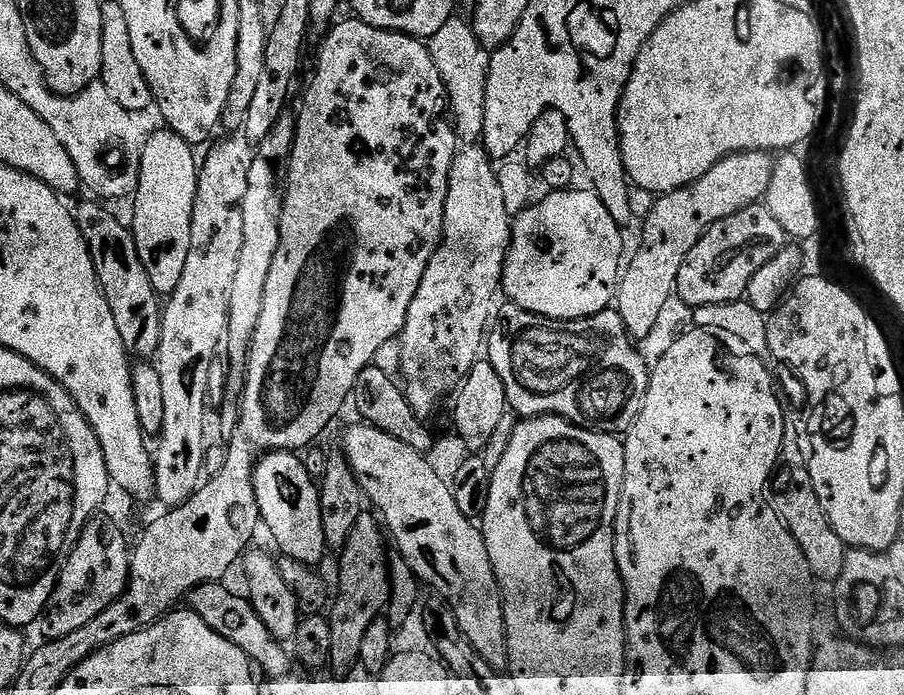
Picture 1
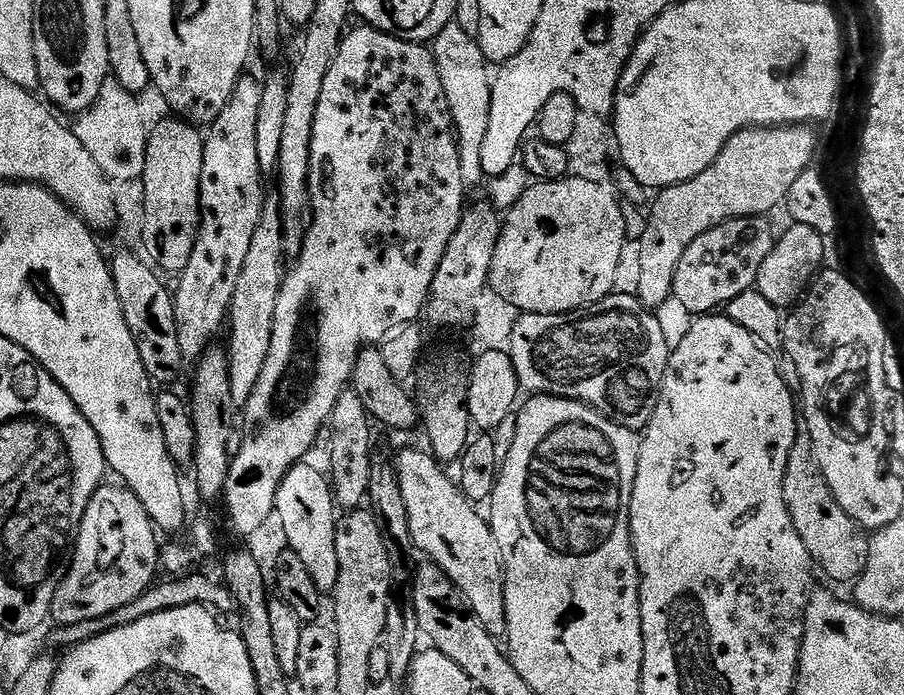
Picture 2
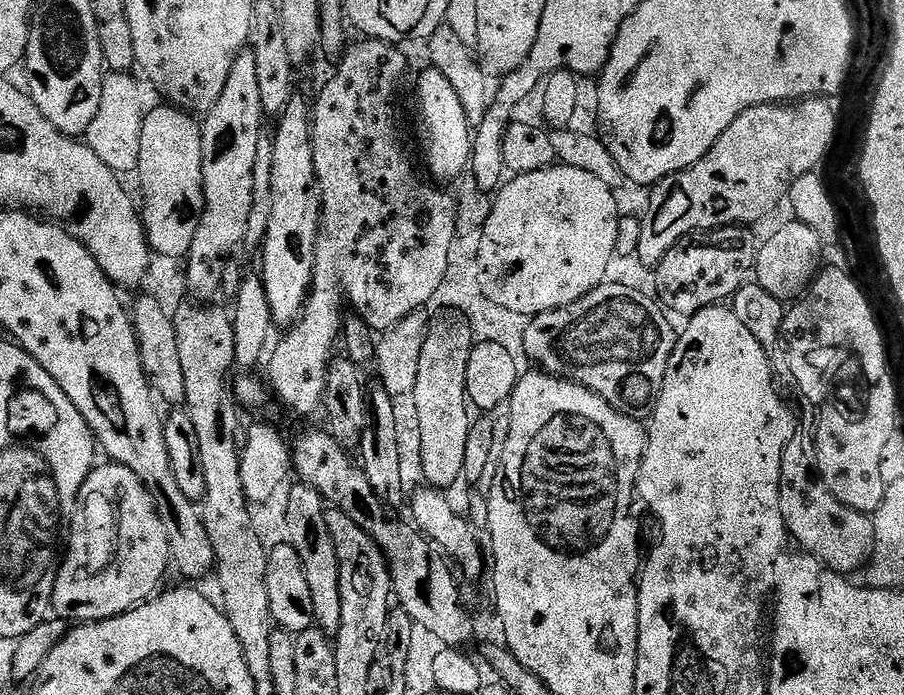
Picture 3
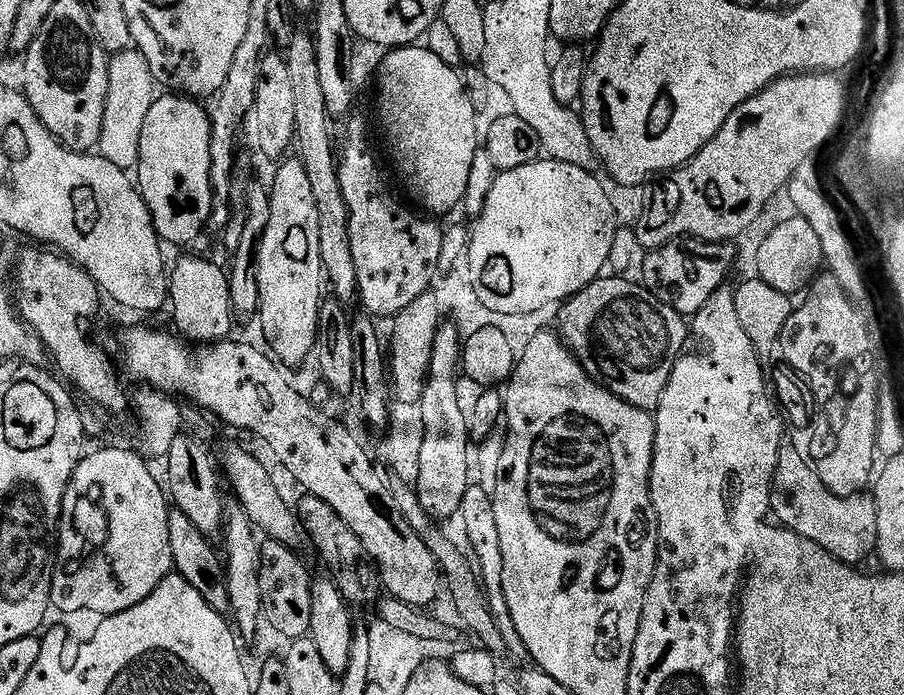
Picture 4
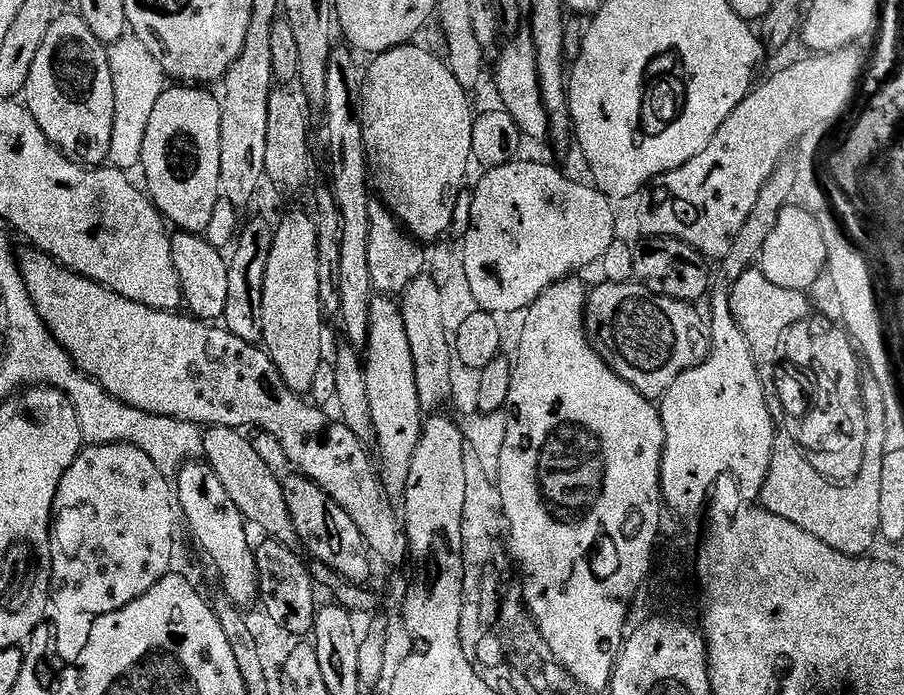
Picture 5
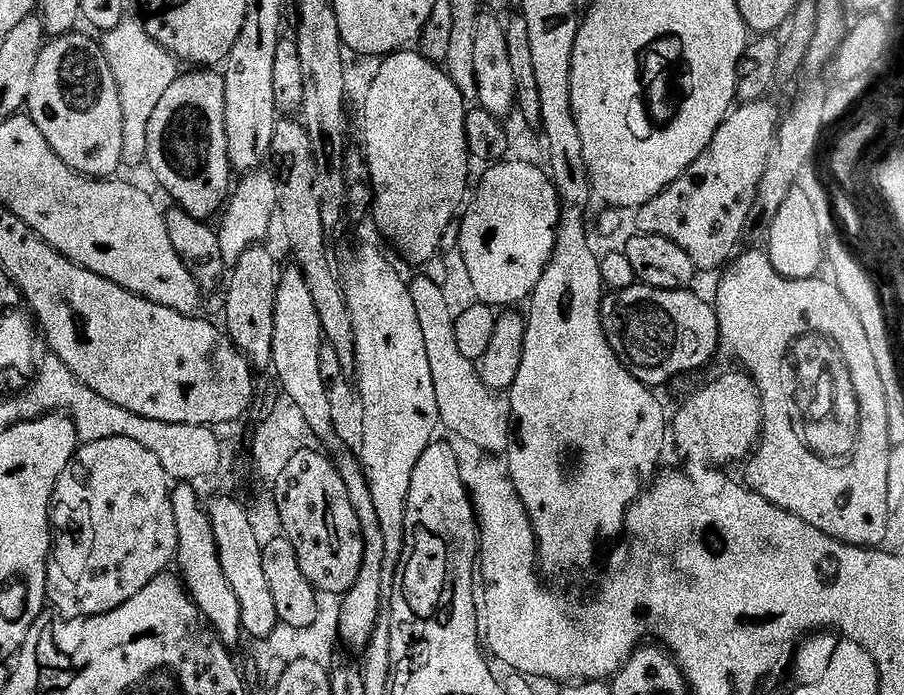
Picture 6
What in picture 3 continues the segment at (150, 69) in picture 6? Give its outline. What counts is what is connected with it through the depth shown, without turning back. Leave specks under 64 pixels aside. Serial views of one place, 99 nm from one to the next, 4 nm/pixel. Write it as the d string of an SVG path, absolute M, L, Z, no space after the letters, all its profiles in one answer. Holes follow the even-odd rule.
M109 71L104 78L102 102L94 122L90 122L86 143L108 169L117 174L135 173L140 166L140 139L146 115L146 107L140 101L140 88L127 72Z

